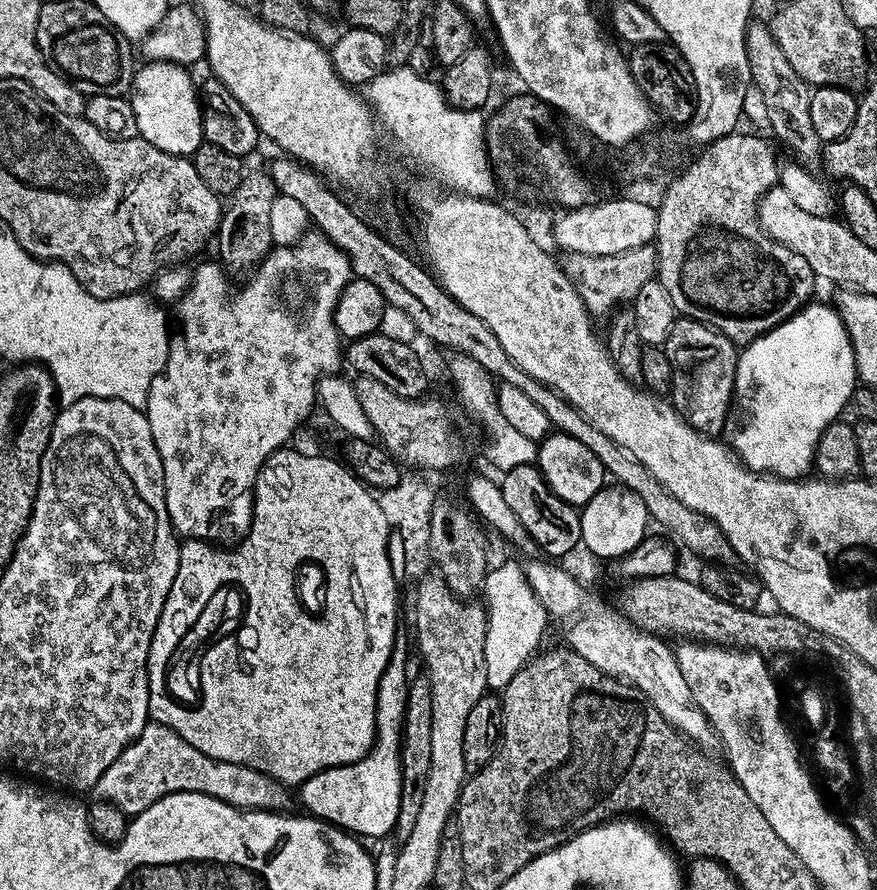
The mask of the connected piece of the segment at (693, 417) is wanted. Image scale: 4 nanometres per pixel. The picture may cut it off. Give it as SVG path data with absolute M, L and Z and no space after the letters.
M688 320L684 324L677 322L667 335L667 363L672 368L671 403L687 418L695 429L704 435L711 435L712 428L720 428L724 419L729 419L728 398L735 397L737 347L724 333L707 323L699 324Z

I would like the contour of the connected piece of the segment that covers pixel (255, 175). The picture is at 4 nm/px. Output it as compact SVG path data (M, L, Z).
M249 171L238 190L234 190L234 194L227 201L220 217L218 241L220 240L219 259L229 277L243 277L251 273L272 251L274 245L270 234L270 209L274 207L274 198L277 195L276 183L267 171Z

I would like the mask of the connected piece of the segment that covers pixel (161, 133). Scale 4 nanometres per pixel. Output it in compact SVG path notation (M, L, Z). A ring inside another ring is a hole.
M148 62L137 67L132 77L130 99L134 110L134 122L138 122L138 135L150 146L166 150L166 154L195 157L204 138L204 113L202 100L196 96L196 84L187 67L161 62Z

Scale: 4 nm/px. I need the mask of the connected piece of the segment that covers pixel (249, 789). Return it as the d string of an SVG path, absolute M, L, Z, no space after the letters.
M149 722L142 734L138 734L138 738L134 738L134 742L130 742L126 750L106 766L102 778L98 778L94 796L118 806L118 810L131 818L154 806L154 802L179 792L206 794L245 811L281 811L288 802L289 791L280 781L251 764L210 758L202 754L202 750L194 750L186 738L165 724Z

